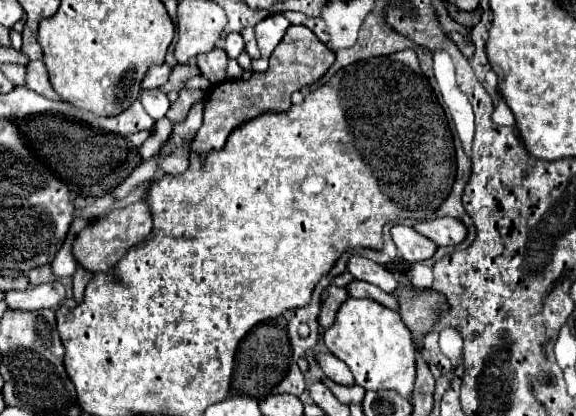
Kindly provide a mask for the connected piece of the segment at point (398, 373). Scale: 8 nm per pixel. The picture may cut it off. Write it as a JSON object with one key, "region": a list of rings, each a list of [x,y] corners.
{"region":[[[347,299],[335,323],[323,333],[327,349],[341,359],[363,389],[389,389],[409,399],[415,387],[415,341],[397,311],[373,299]]]}

